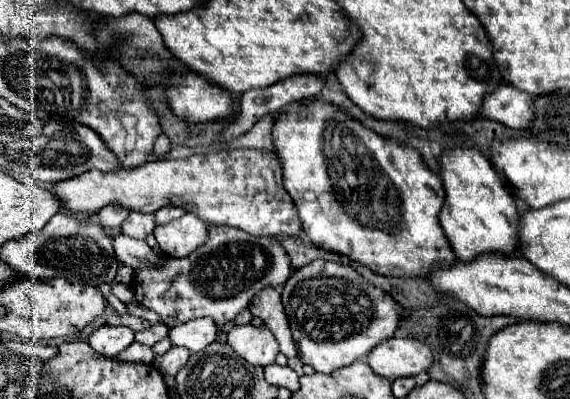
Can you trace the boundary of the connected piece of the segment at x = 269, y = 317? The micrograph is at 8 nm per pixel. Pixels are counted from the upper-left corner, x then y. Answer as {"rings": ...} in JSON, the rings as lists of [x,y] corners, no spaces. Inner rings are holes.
{"rings":[[[278,288],[260,290],[250,304],[250,312],[252,316],[258,316],[264,322],[264,326],[270,328],[270,332],[280,344],[282,354],[286,354],[288,358],[296,356],[296,346],[292,344],[292,336],[290,336],[290,328],[288,328],[288,320],[282,308]]]}

